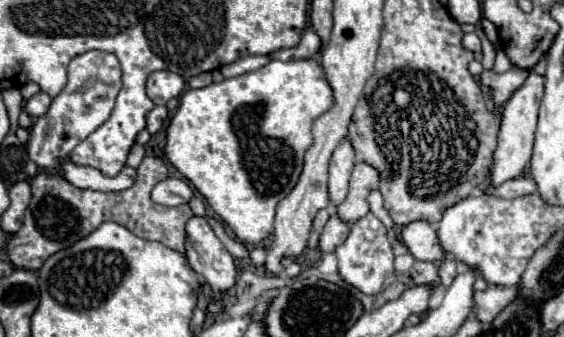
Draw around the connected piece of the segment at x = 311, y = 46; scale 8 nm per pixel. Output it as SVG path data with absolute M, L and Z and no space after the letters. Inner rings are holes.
M307 27L305 33L303 33L303 37L301 37L301 43L299 43L297 47L273 51L269 57L271 57L271 59L281 59L281 61L309 59L309 57L313 57L319 49L321 49L321 39L319 39L319 35L315 35L313 27Z

